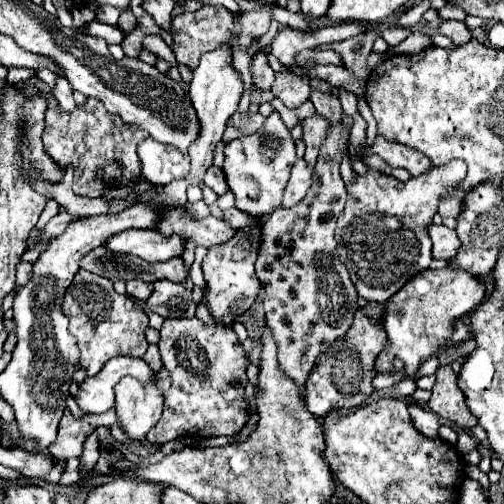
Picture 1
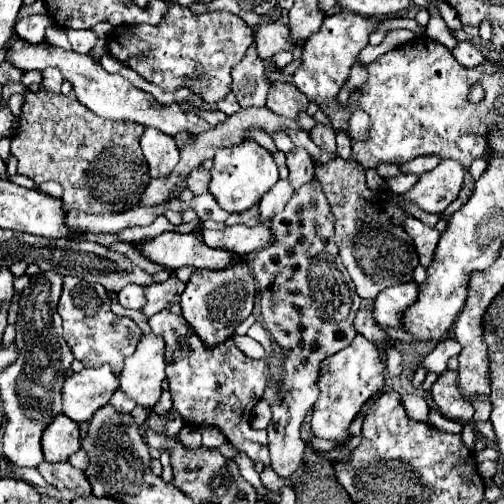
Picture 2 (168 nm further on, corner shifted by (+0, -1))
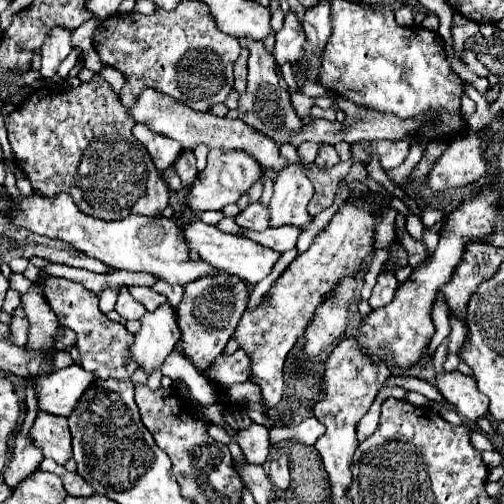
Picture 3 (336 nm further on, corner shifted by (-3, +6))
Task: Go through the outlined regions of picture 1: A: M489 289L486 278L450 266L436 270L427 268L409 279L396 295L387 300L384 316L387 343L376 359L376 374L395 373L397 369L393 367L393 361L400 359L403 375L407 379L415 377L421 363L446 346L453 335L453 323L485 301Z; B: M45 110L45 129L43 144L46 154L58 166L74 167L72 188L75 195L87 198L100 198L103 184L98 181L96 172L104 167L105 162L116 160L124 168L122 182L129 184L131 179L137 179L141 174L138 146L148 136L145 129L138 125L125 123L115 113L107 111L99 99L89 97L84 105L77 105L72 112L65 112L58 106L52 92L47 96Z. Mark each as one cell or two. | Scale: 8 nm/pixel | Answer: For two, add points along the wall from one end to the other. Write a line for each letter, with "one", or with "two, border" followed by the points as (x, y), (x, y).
A: one
B: one

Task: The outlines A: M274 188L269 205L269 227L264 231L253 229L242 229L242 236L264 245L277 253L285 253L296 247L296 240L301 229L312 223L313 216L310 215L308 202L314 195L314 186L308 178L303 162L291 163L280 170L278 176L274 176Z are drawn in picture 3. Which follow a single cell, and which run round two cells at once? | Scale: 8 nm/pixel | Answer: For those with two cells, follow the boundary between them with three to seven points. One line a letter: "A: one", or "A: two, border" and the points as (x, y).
A: two, border (269, 227), (294, 224), (301, 228)

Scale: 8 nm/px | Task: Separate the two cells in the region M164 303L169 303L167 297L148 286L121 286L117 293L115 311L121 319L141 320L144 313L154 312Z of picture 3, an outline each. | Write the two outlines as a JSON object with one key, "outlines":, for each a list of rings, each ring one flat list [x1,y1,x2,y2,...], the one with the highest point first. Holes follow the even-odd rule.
{"outlines":[[[121,286,117,293,115,311,120,314,120,317,122,317,121,319,141,320,144,313,147,312,147,309,145,309,144,305,140,301,137,301,132,297,130,290,128,290,128,286]],[[128,286,130,294,137,301,140,301,147,312,154,312,164,303,169,303,166,296,156,293,152,288,148,286]]]}

